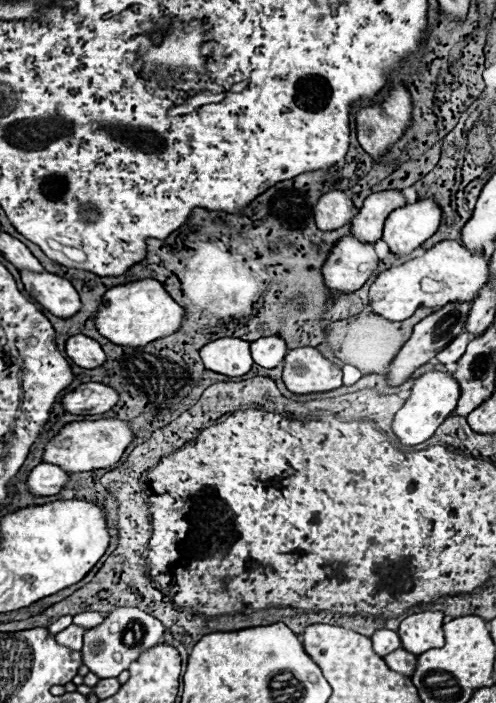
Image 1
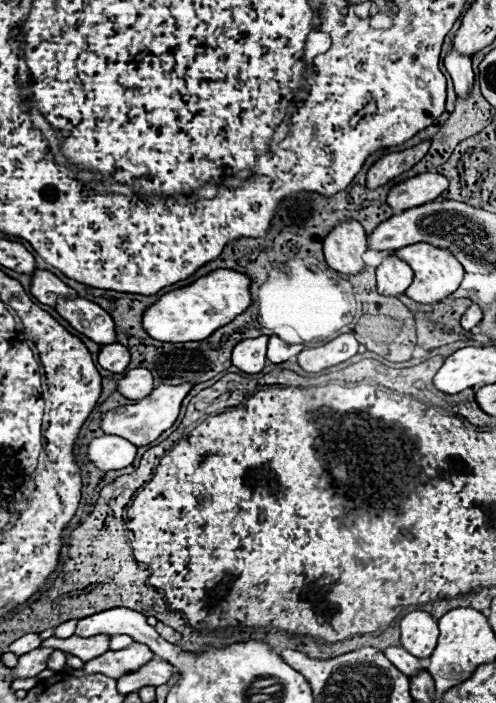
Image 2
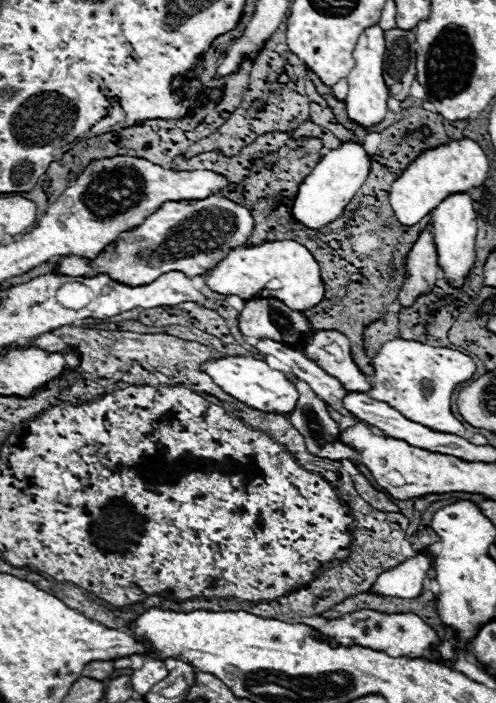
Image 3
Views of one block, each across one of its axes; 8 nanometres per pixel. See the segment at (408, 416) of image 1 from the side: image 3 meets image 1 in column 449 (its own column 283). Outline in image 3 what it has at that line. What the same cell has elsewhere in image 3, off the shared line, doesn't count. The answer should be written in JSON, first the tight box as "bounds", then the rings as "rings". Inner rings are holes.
{"bounds":[202,356,298,416],"rings":[[[226,356],[220,360],[210,360],[202,368],[212,376],[212,380],[224,392],[232,394],[234,398],[238,398],[240,402],[244,402],[246,406],[250,406],[254,410],[260,410],[266,414],[288,416],[296,408],[296,398],[298,398],[296,386],[292,386],[292,382],[288,382],[284,372],[272,370],[264,360],[246,358],[246,356]]]}

